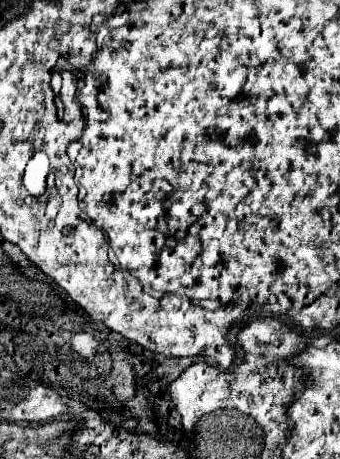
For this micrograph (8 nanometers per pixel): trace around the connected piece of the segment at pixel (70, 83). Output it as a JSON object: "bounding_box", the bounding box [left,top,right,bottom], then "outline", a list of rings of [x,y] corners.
{"bounding_box":[59,71,77,105],"outline":[[[69,71],[62,72],[62,87],[59,93],[60,100],[66,105],[77,95],[76,80]]]}

